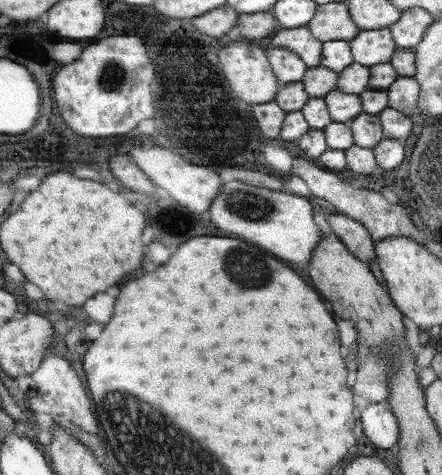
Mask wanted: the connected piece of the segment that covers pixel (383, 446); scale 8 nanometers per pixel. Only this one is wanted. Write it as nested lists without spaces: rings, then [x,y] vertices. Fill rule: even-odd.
[[[386,400],[368,404],[360,414],[360,424],[364,435],[378,452],[393,449],[398,441],[398,423]]]

